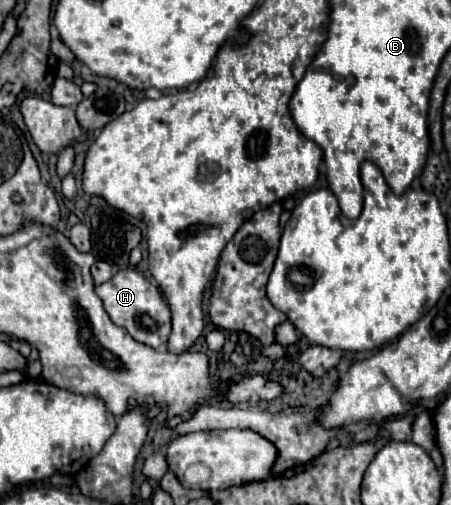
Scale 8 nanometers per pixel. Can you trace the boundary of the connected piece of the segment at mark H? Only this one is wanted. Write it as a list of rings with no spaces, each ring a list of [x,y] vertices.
[[[127,268],[127,270],[119,270],[109,282],[97,286],[95,290],[97,296],[103,300],[105,312],[111,316],[111,320],[117,326],[125,328],[133,336],[133,340],[147,344],[155,350],[165,346],[171,334],[171,312],[155,284],[147,282],[139,272]]]

